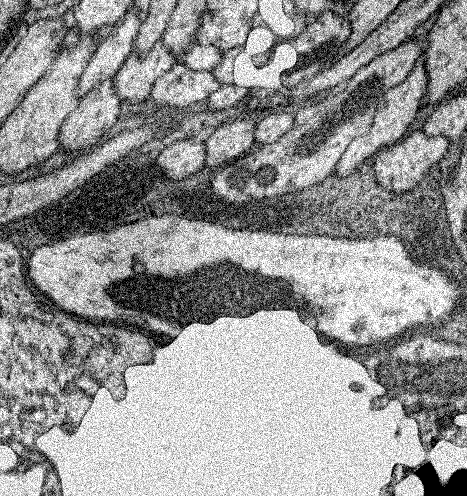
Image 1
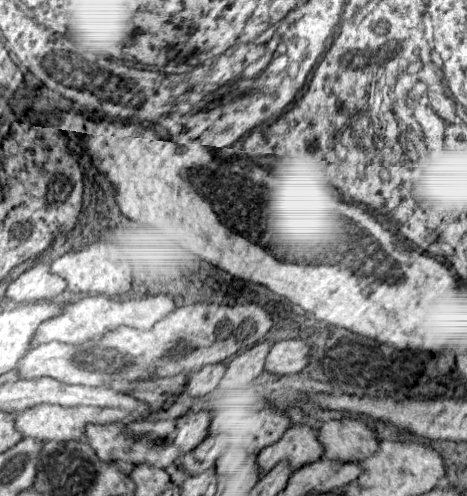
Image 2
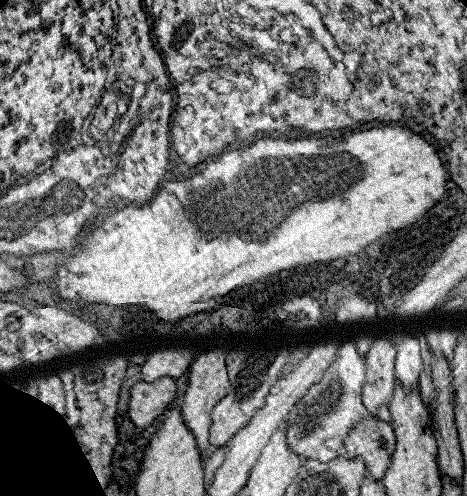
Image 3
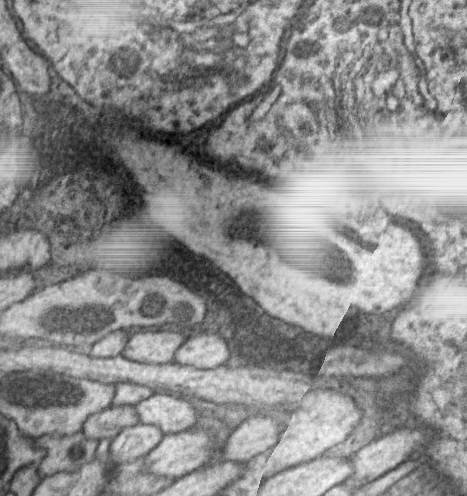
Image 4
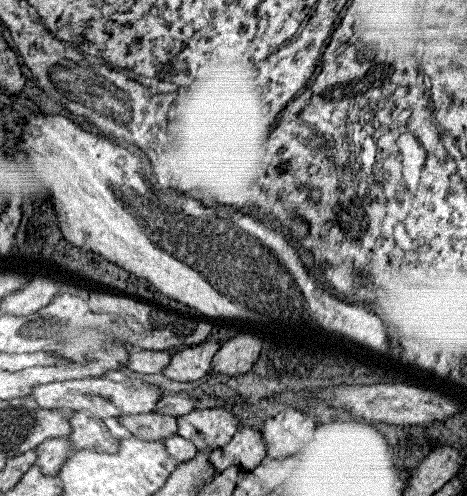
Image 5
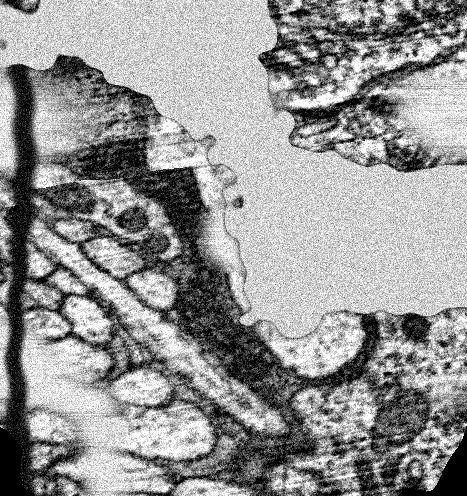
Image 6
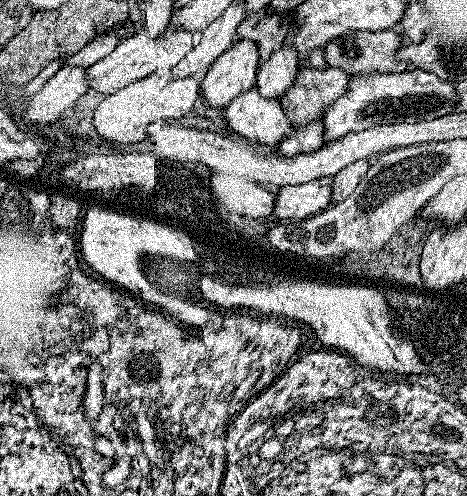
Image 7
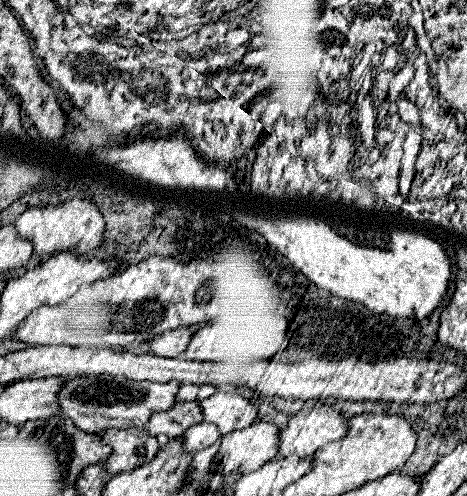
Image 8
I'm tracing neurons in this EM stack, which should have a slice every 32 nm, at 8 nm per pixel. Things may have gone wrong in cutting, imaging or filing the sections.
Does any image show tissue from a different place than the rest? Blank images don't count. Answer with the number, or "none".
none

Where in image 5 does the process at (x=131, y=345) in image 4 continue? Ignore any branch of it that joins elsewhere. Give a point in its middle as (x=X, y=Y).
(x=192, y=364)

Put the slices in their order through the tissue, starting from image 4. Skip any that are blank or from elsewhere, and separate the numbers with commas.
4, 6, 7, 8, 3, 1, 2, 5

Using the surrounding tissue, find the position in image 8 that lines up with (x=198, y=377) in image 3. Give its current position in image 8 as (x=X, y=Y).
(x=50, y=269)

